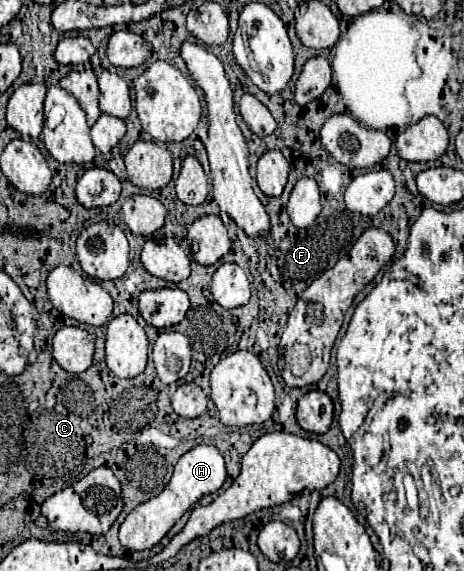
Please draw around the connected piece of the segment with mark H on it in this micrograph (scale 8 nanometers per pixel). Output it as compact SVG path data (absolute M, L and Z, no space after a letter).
M197 445L197 447L193 447L175 465L173 477L167 483L167 487L159 495L149 499L147 503L135 507L127 515L127 519L123 521L123 525L119 529L121 545L125 549L129 549L129 551L153 549L167 535L167 531L185 515L185 511L193 503L197 503L203 495L209 495L209 493L221 489L225 479L227 479L227 471L225 471L225 461L223 461L223 455L219 453L219 449L213 447L213 445Z

